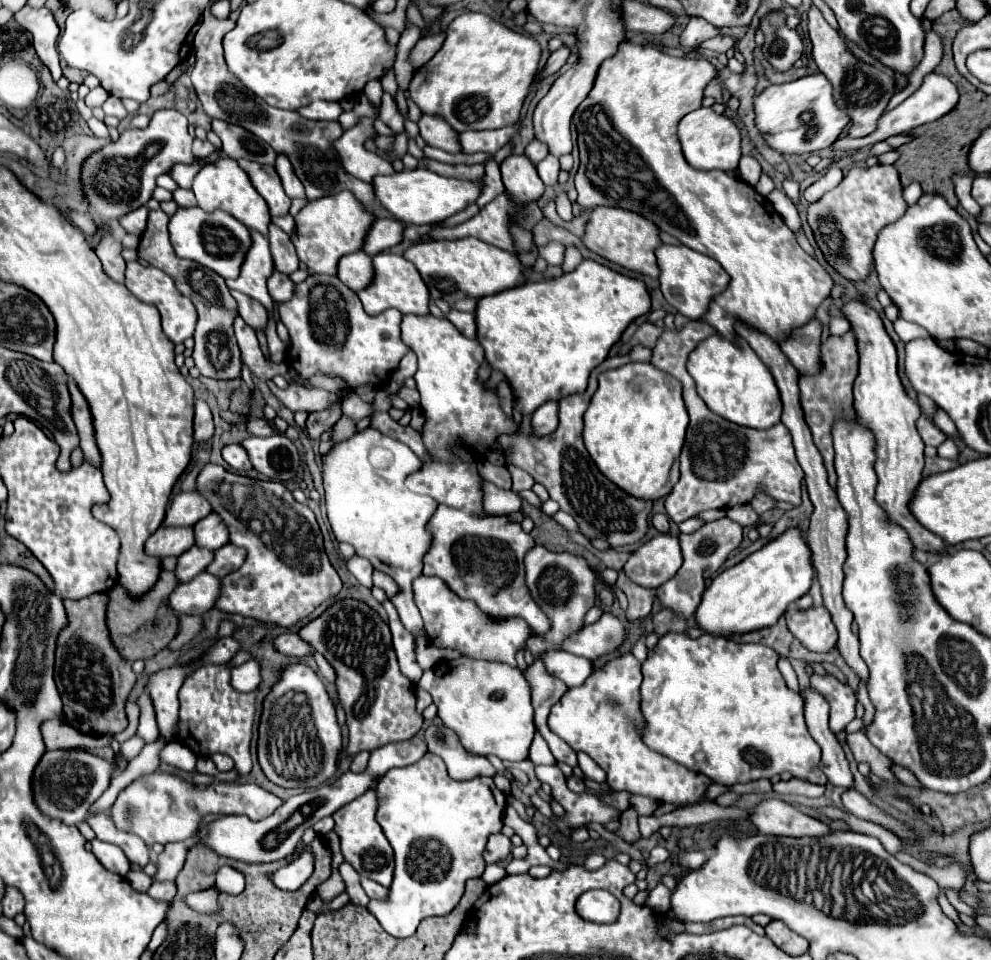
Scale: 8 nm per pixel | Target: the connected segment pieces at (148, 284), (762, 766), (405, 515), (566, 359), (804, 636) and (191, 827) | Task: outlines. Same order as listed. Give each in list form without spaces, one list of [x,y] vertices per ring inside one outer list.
[[[130,261],[126,265],[126,281],[124,285],[144,303],[152,303],[156,305],[156,309],[160,311],[162,317],[162,331],[164,335],[172,341],[172,343],[182,343],[184,339],[194,335],[194,327],[196,327],[196,307],[190,303],[190,299],[186,299],[176,287],[174,287],[174,279],[170,275],[166,275],[164,271],[152,267],[152,265],[140,265],[138,261]]]
[[[666,633],[664,637],[660,637],[658,645],[654,649],[648,651],[648,659],[642,663],[642,687],[640,687],[640,711],[644,715],[644,729],[640,731],[642,741],[652,747],[654,751],[670,757],[672,761],[686,765],[688,769],[706,775],[708,779],[712,779],[714,783],[722,783],[722,785],[734,785],[734,783],[748,783],[748,781],[756,781],[756,779],[772,779],[774,775],[780,775],[784,771],[790,771],[794,777],[800,777],[804,781],[810,783],[818,783],[818,785],[826,785],[828,779],[822,771],[818,771],[818,763],[820,763],[820,747],[818,743],[812,739],[812,735],[808,733],[808,727],[804,723],[802,717],[802,697],[794,691],[790,691],[776,667],[778,663],[778,653],[766,645],[754,645],[754,643],[736,643],[732,639],[726,637],[714,637],[704,633],[698,639],[688,637],[686,633]]]
[[[366,427],[364,431],[356,433],[354,437],[338,443],[332,447],[330,453],[322,457],[322,485],[324,485],[324,499],[326,499],[326,511],[330,527],[338,541],[350,543],[358,555],[370,559],[372,567],[376,571],[382,571],[390,575],[400,591],[390,597],[394,601],[394,607],[404,623],[404,627],[412,635],[424,633],[424,623],[420,617],[420,611],[414,603],[412,593],[412,581],[422,575],[422,559],[426,555],[426,549],[430,549],[430,531],[428,521],[434,515],[438,503],[426,495],[418,495],[406,487],[406,477],[422,467],[422,461],[406,447],[404,443],[398,443],[396,439],[390,439],[382,435],[380,431],[374,431],[374,427]]]
[[[584,259],[574,271],[560,277],[548,277],[542,281],[522,283],[514,289],[486,295],[478,301],[476,325],[478,341],[486,351],[486,359],[492,369],[504,371],[510,379],[516,395],[516,407],[526,413],[534,413],[546,401],[562,399],[562,395],[582,393],[588,385],[590,371],[600,365],[610,347],[620,339],[622,331],[640,315],[650,311],[650,295],[642,279],[634,279],[612,271],[592,259]]]
[[[790,605],[784,617],[790,633],[810,651],[830,651],[838,641],[836,627],[824,605],[810,609],[798,609],[796,605]]]
[[[154,771],[140,775],[128,787],[124,787],[110,807],[110,815],[118,829],[138,835],[146,845],[152,847],[154,843],[164,845],[170,841],[186,841],[194,837],[206,815],[246,815],[252,821],[260,821],[272,815],[280,805],[282,799],[264,791],[256,783],[214,781],[202,789],[188,779],[182,779],[180,775]]]

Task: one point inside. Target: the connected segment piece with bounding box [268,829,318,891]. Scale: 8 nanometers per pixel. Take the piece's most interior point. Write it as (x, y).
(290, 877)

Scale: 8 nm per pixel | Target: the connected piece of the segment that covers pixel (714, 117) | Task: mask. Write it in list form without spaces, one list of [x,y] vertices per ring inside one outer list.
[[[698,109],[688,113],[680,125],[678,125],[678,137],[682,143],[684,159],[694,169],[722,169],[722,171],[734,171],[740,161],[740,129],[732,119],[726,115],[718,115],[712,109]]]

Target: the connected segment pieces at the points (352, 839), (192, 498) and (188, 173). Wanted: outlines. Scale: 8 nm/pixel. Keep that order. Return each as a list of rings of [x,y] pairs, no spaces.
[[[370,789],[332,815],[336,821],[334,831],[342,841],[344,859],[360,873],[360,877],[368,877],[384,887],[390,887],[392,871],[394,871],[394,855],[380,823],[376,821],[376,811],[378,811],[378,795],[374,789]]]
[[[186,491],[174,497],[164,525],[194,525],[210,513],[210,503],[206,503],[206,499],[198,495],[198,491]]]
[[[214,153],[214,155],[206,157],[206,159],[200,159],[200,161],[196,161],[196,163],[190,163],[190,165],[176,165],[176,167],[170,167],[168,175],[178,183],[178,187],[190,189],[190,187],[192,187],[192,179],[194,179],[194,175],[202,169],[202,165],[214,163],[216,159],[218,159],[218,153]]]

